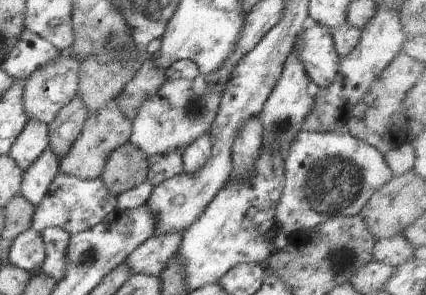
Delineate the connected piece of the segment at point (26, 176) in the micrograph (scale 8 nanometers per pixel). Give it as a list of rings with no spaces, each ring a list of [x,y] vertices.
[[[47,147],[41,155],[23,171],[20,194],[35,207],[41,203],[46,191],[59,172],[58,156]]]

